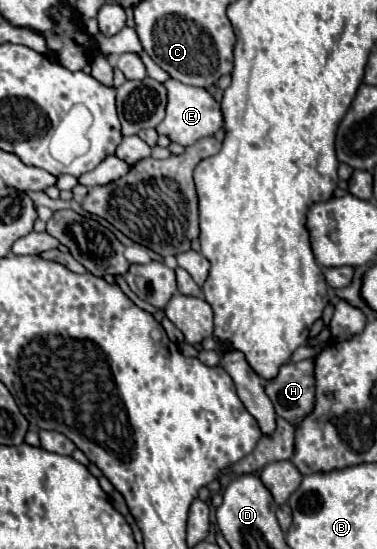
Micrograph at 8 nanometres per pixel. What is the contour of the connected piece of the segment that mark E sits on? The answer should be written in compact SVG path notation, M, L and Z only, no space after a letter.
M168 79L162 83L168 91L168 105L166 105L166 117L156 127L160 135L170 137L170 141L176 141L180 145L192 145L200 137L210 137L222 127L222 111L220 105L214 101L214 97L206 89L196 89L190 85L184 85L176 79Z

